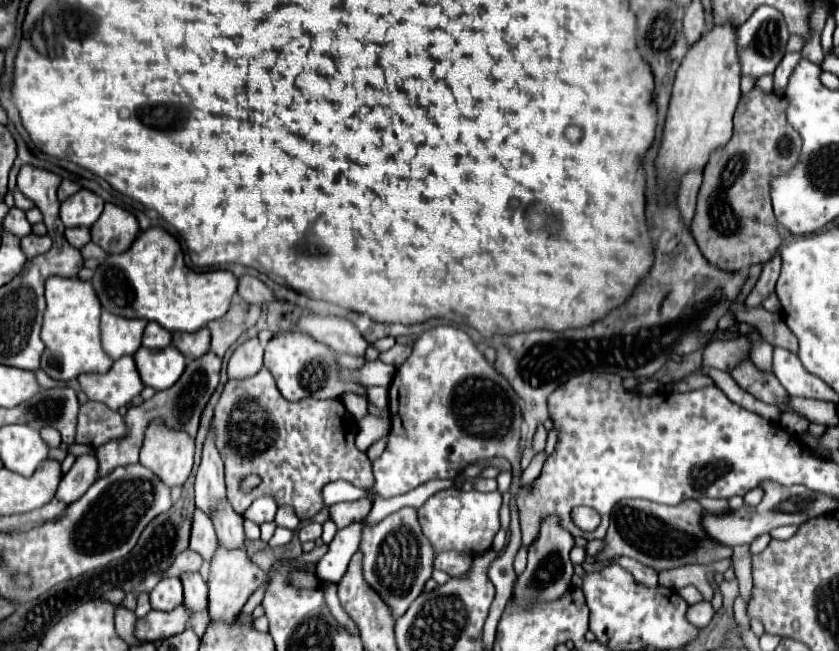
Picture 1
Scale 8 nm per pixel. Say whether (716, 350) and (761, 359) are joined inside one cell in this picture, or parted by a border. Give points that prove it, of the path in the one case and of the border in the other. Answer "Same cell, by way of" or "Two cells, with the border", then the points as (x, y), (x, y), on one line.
Two cells, with the border (746, 335), (751, 340), (752, 343), (749, 358)

